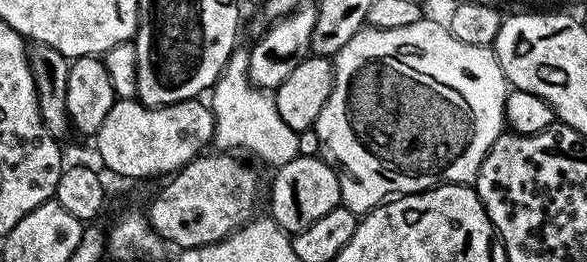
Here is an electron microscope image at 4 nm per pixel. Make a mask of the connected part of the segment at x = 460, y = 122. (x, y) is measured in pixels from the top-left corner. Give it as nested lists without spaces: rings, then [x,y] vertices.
[[[422,20],[415,24],[407,24],[407,28],[391,28],[390,30],[375,30],[363,28],[332,59],[333,87],[327,104],[323,104],[323,112],[319,112],[319,120],[315,129],[321,141],[321,151],[326,162],[338,171],[337,179],[341,189],[341,200],[348,210],[361,216],[380,206],[388,196],[400,196],[403,194],[419,194],[422,190],[432,190],[433,187],[442,184],[469,184],[474,181],[487,156],[487,152],[495,144],[495,140],[503,132],[505,121],[505,96],[507,83],[505,73],[499,64],[496,54],[488,46],[476,46],[475,44],[463,44],[463,40],[455,40],[455,36],[449,31],[448,25]]]

